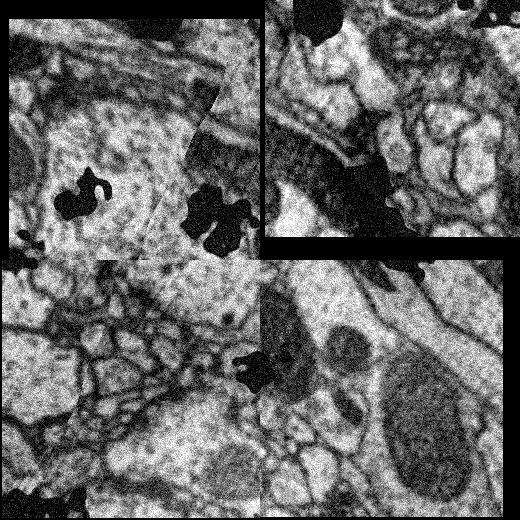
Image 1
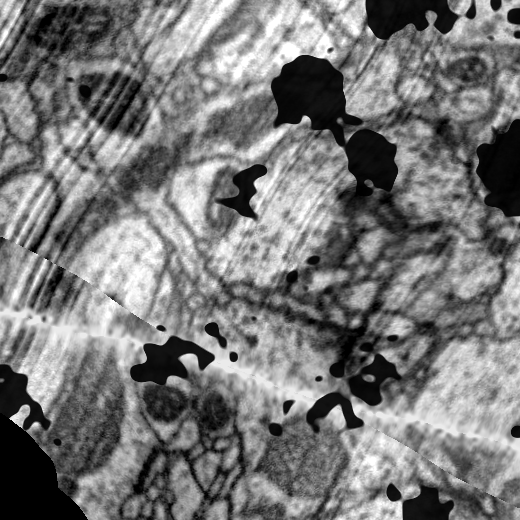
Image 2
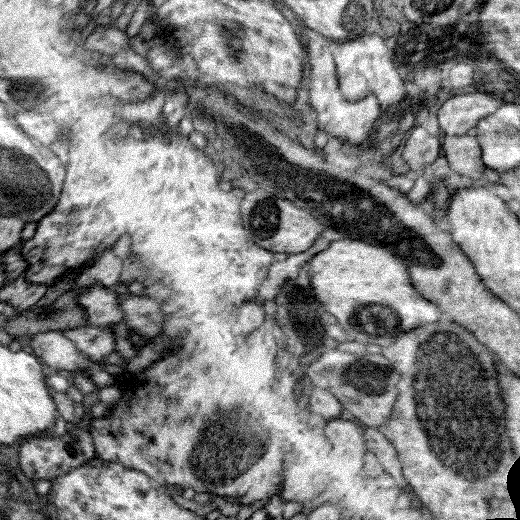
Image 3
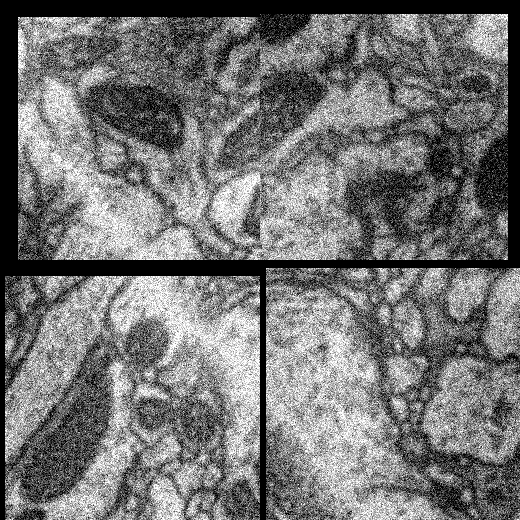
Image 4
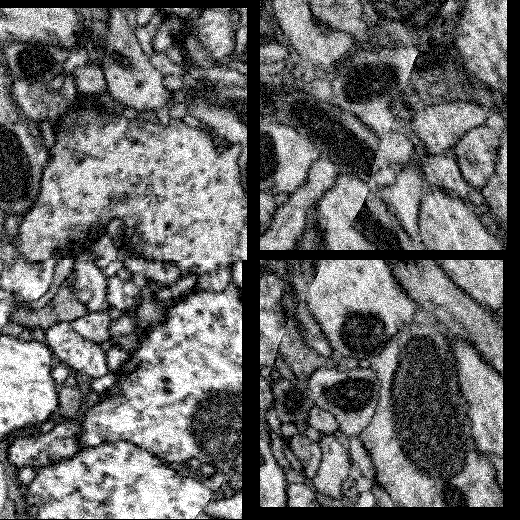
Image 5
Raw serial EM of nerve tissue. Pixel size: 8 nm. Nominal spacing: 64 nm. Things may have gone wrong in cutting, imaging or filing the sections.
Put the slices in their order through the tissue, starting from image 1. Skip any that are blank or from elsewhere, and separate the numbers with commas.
1, 3, 5, 2, 4

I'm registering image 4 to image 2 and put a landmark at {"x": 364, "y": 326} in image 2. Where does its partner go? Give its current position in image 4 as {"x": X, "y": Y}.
{"x": 387, "y": 327}

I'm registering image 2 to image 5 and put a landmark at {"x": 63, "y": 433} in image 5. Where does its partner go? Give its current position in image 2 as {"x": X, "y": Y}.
{"x": 428, "y": 446}

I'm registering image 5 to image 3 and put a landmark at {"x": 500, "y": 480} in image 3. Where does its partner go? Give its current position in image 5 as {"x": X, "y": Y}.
{"x": 463, "y": 479}

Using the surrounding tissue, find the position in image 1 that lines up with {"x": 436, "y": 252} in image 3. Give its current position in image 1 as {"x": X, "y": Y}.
{"x": 394, "y": 282}

